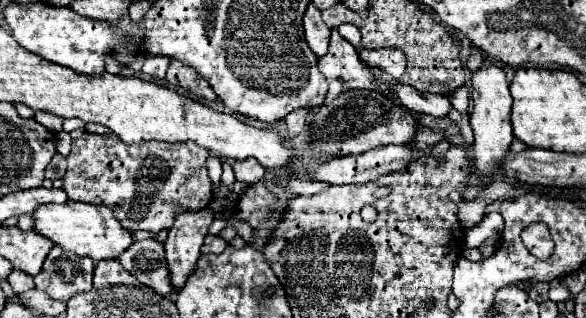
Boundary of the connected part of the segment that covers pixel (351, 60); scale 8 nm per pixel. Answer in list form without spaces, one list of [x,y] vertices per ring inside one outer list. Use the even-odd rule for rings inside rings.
[[[332,29],[328,53],[318,59],[318,69],[328,81],[328,99],[336,99],[350,89],[374,89],[370,67],[336,29]]]

